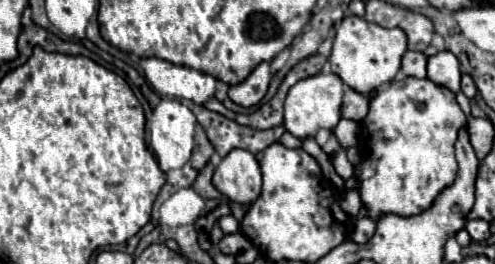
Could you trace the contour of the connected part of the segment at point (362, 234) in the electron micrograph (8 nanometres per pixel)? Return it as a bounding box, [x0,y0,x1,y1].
[351,217,375,243]

